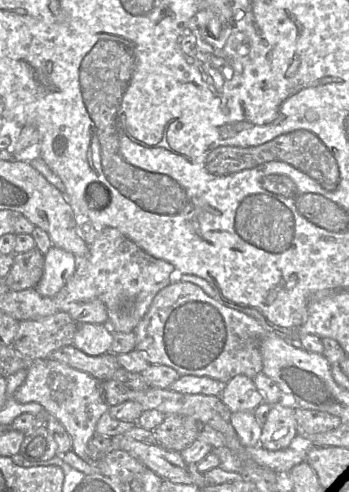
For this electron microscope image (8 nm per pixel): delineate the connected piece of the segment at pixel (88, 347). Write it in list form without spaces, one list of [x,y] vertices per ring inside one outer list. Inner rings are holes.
[[[84,323],[77,326],[73,346],[90,356],[110,352],[113,332],[107,324]]]

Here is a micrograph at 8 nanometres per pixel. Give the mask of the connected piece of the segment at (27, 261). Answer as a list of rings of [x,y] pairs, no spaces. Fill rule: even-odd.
[[[34,249],[14,254],[13,264],[3,280],[10,291],[21,291],[35,288],[43,274],[44,255]]]

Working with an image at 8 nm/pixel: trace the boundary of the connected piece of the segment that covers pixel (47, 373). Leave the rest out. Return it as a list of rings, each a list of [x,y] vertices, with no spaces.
[[[53,359],[35,360],[29,363],[26,370],[25,381],[16,390],[14,398],[19,403],[41,404],[65,427],[72,439],[72,450],[88,464],[94,465],[96,461],[89,456],[88,443],[96,433],[98,420],[110,407],[103,396],[103,382]]]

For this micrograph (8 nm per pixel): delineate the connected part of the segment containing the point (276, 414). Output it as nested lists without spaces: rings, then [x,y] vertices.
[[[285,401],[271,405],[259,445],[270,451],[284,450],[297,435],[294,406]]]

